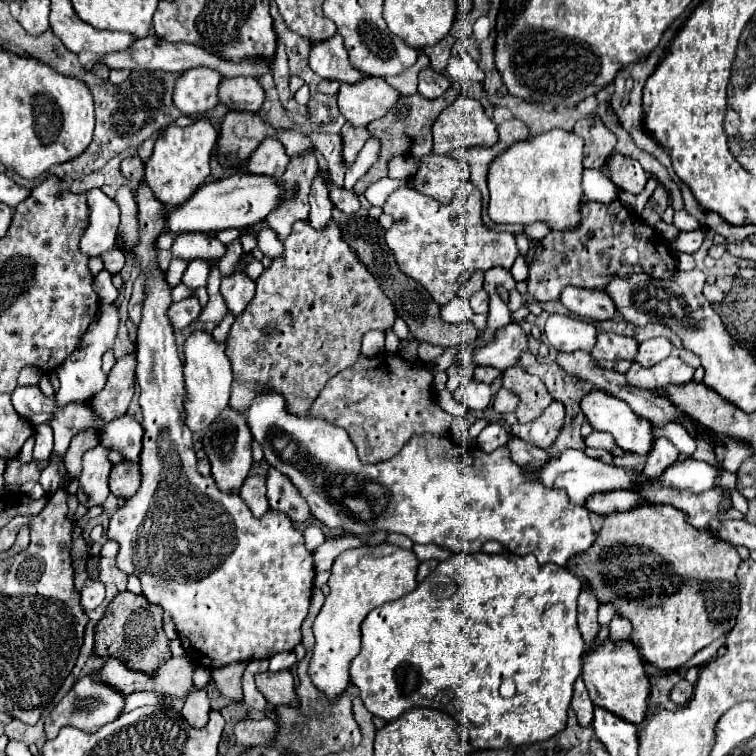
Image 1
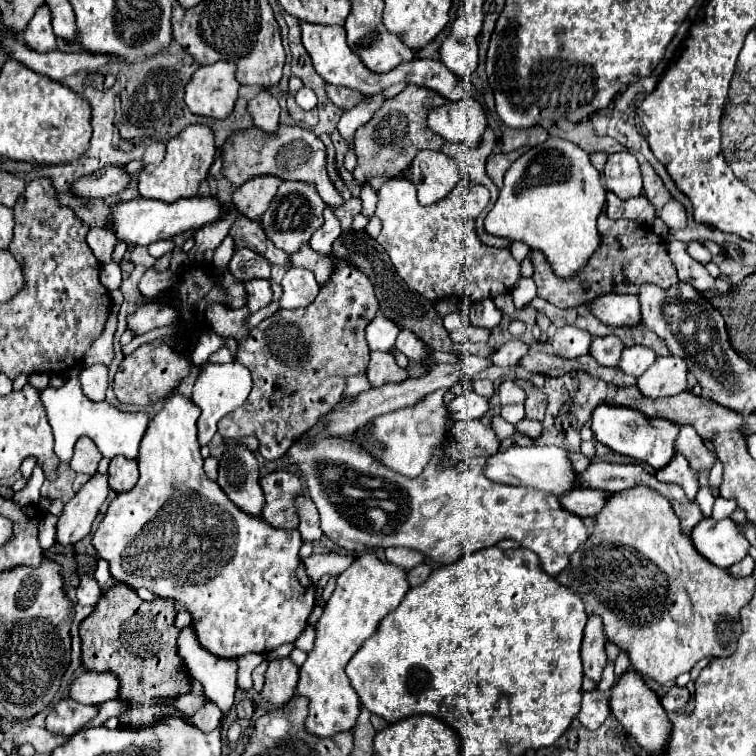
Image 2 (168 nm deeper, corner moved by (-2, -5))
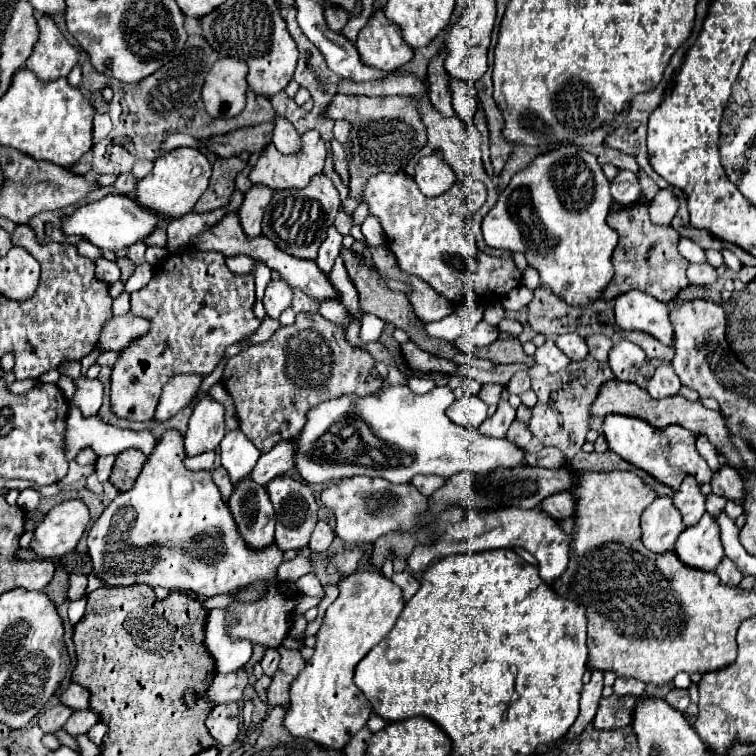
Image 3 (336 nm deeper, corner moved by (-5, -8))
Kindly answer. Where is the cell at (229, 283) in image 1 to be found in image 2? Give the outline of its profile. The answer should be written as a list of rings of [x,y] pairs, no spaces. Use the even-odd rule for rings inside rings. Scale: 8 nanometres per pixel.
[[[251,279],[251,281],[243,281],[245,291],[247,291],[247,303],[245,307],[249,309],[249,313],[255,313],[263,307],[267,307],[271,303],[273,291],[269,287],[269,283],[265,279]]]

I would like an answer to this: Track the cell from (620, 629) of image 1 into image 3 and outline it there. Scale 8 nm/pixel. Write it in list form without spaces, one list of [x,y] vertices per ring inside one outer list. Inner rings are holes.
[[[616,680],[612,690],[616,696],[642,696],[644,694],[646,684],[638,682],[638,680]]]

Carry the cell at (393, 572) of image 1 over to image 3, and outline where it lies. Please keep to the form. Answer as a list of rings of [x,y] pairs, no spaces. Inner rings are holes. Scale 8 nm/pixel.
[[[358,570],[350,576],[344,576],[338,584],[338,590],[340,590],[340,596],[326,610],[324,622],[316,634],[314,656],[306,662],[304,670],[294,678],[294,684],[290,688],[290,704],[284,714],[284,726],[292,736],[308,738],[328,750],[344,750],[350,738],[360,728],[366,726],[368,716],[372,714],[372,706],[354,684],[354,668],[392,630],[392,626],[396,624],[404,608],[402,590],[392,580],[386,580],[380,572],[360,572]]]

